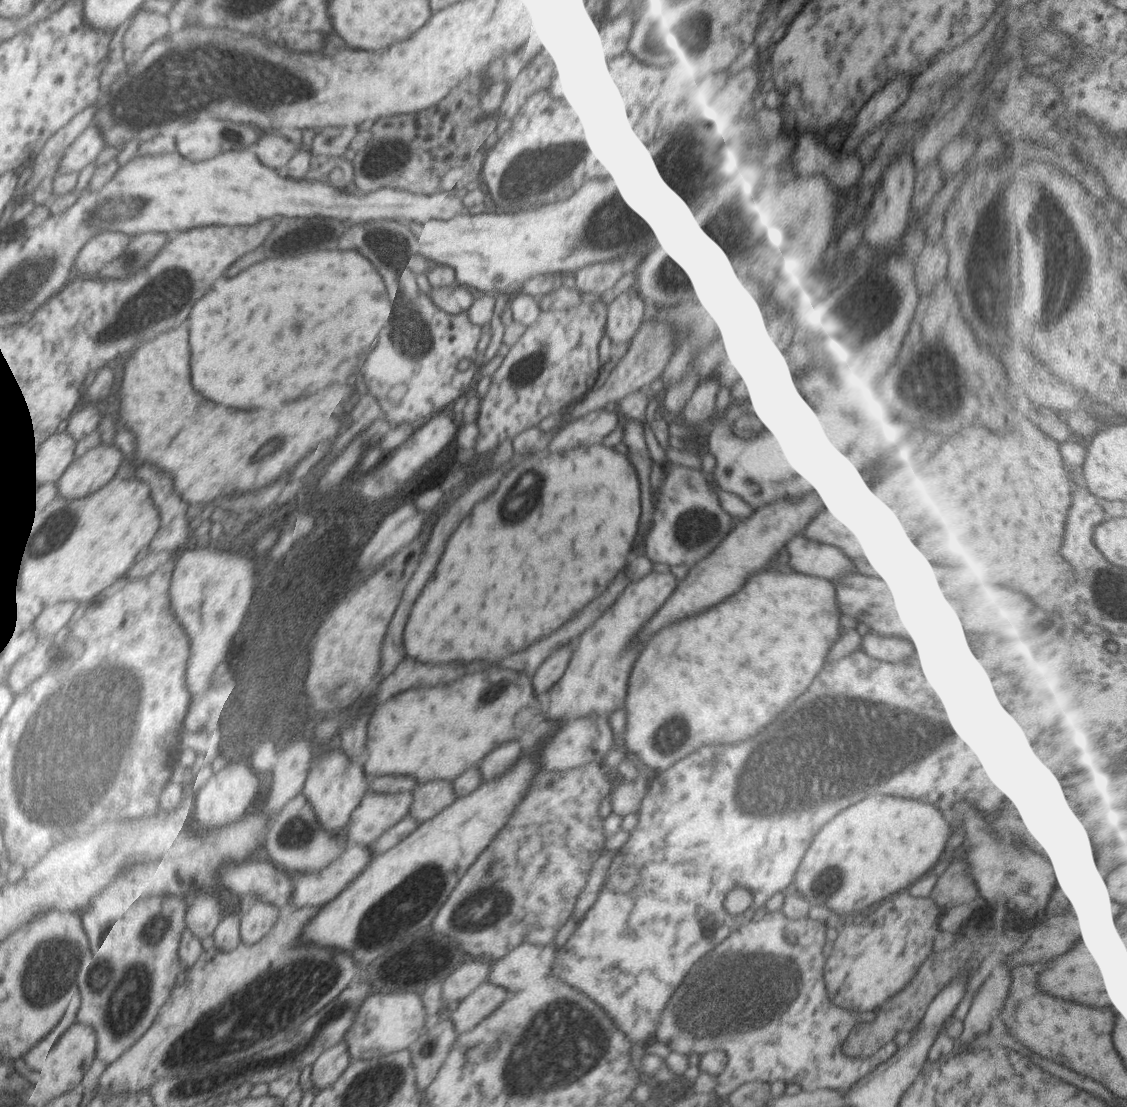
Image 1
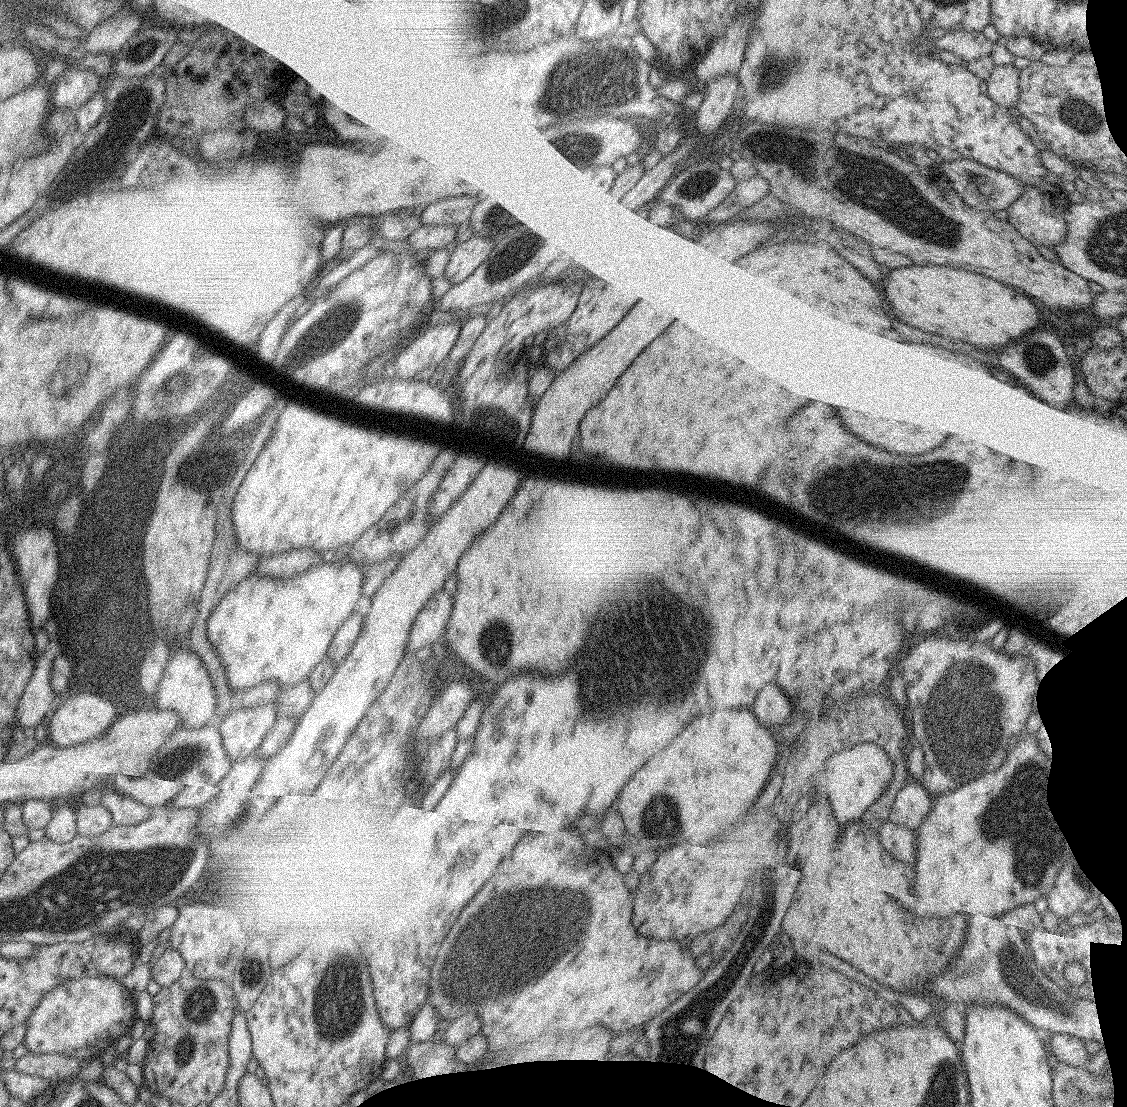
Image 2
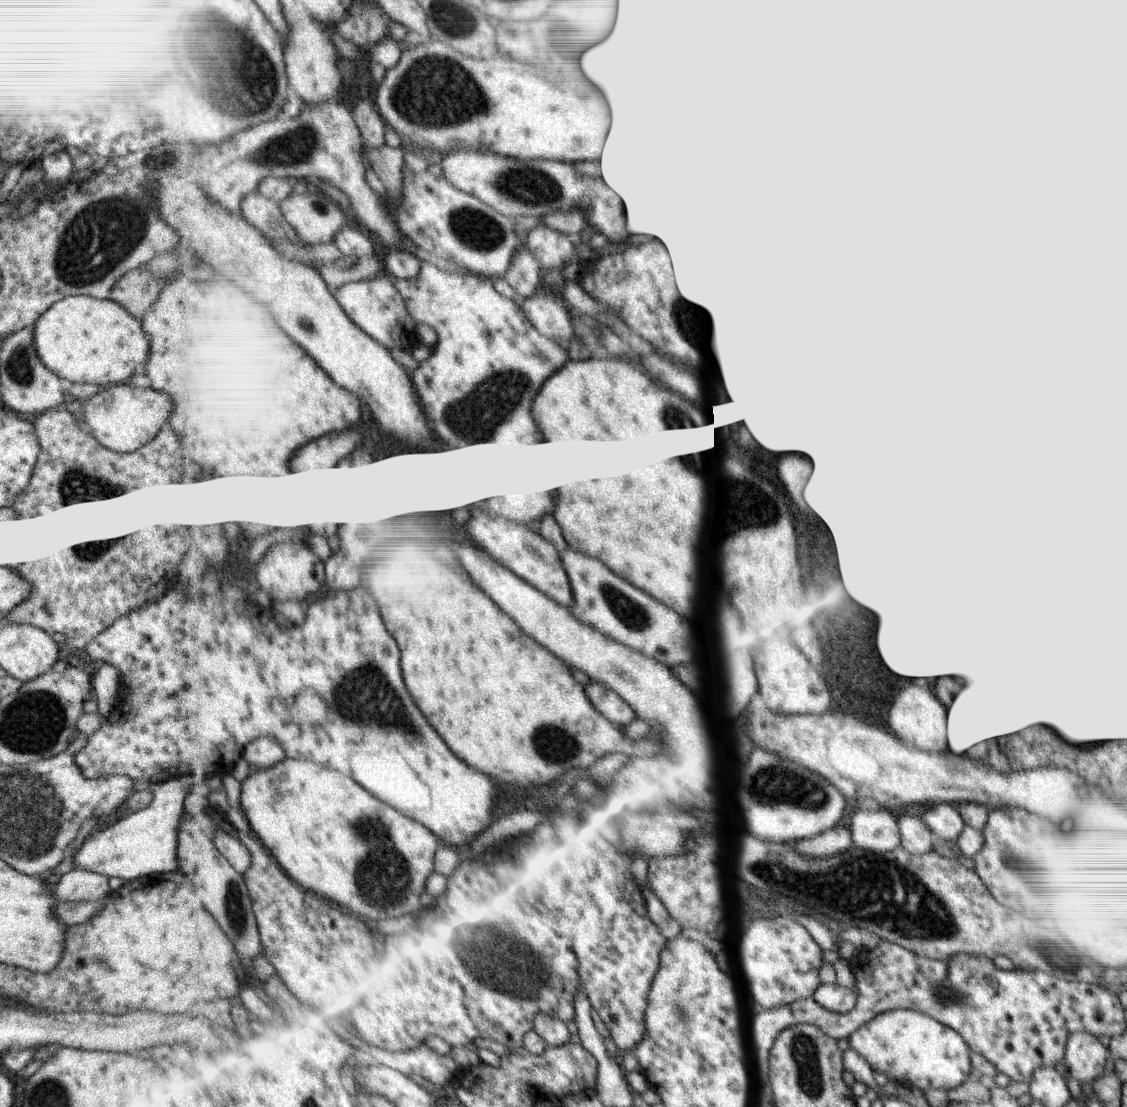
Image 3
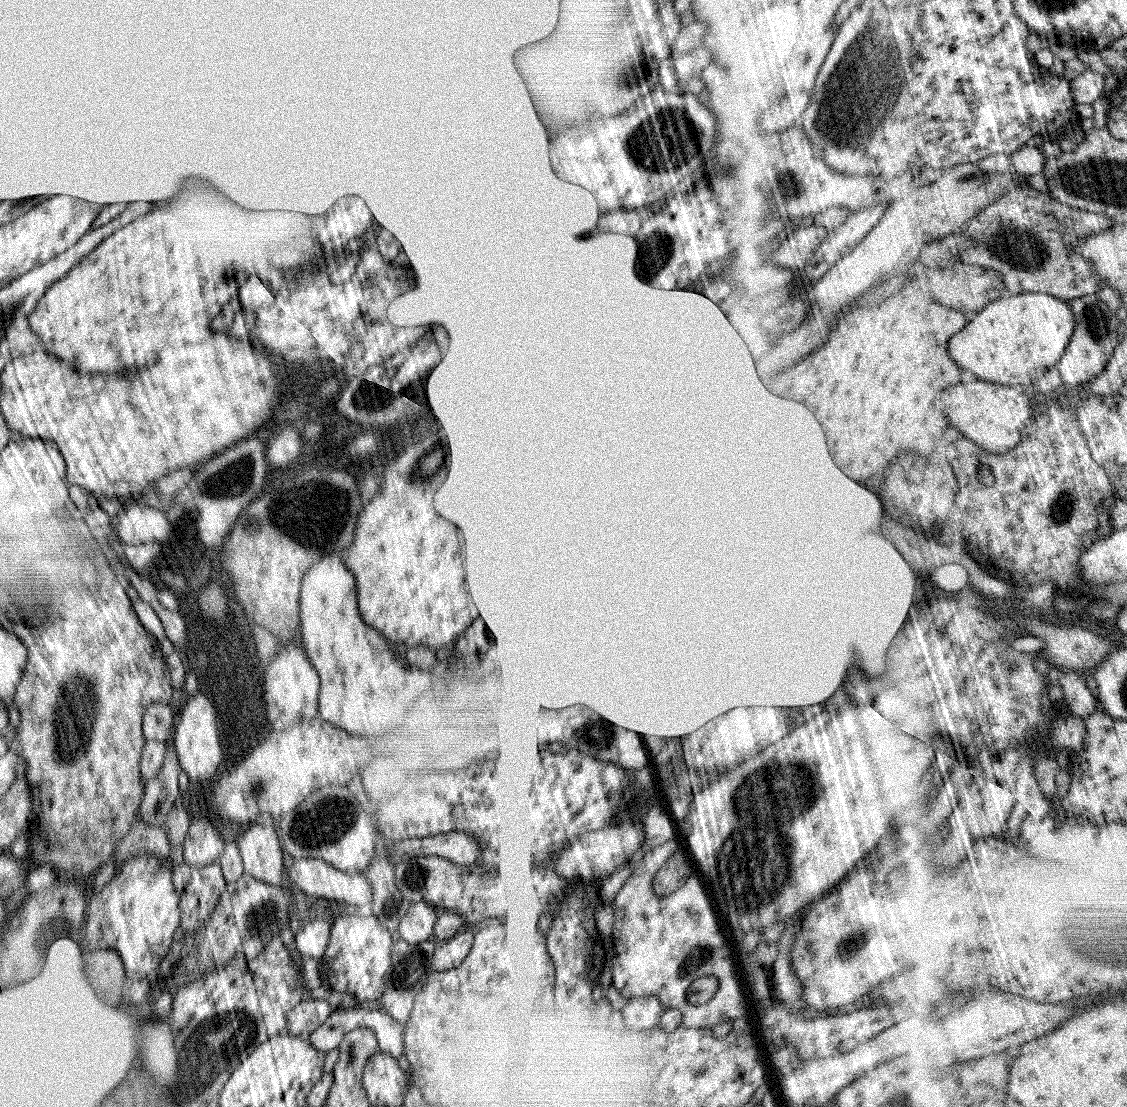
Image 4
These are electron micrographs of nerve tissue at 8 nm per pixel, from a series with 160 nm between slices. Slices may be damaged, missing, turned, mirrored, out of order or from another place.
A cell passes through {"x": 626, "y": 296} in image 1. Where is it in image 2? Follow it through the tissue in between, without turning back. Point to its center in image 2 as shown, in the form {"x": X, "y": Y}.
{"x": 467, "y": 256}

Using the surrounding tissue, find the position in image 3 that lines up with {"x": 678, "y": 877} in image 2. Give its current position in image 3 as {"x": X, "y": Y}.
{"x": 341, "y": 928}

